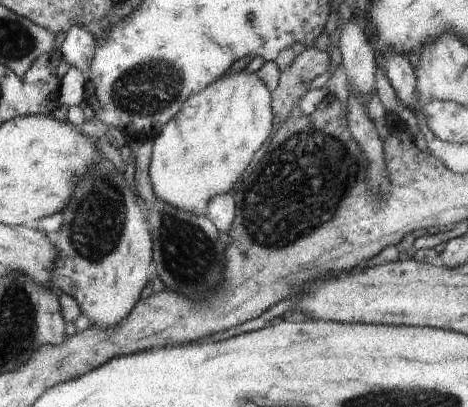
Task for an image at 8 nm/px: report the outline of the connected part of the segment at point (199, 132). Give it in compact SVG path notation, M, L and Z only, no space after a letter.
M246 68L235 75L225 75L203 91L189 95L179 113L161 128L153 140L149 175L157 199L193 215L206 215L211 198L231 191L243 169L247 169L255 153L269 139L273 118L271 92L256 73Z

